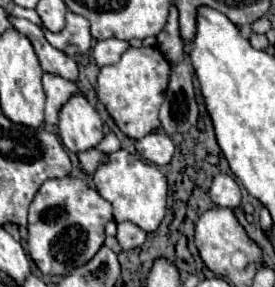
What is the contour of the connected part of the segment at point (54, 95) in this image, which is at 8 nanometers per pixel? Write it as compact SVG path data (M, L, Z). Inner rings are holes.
M44 74L42 84L44 84L44 90L46 90L46 124L54 126L58 122L60 108L74 94L82 94L82 92L74 82L68 82L68 80L64 80L60 76L52 76L52 74Z

